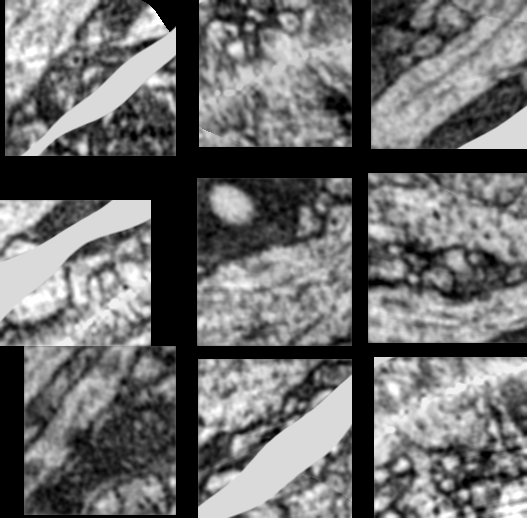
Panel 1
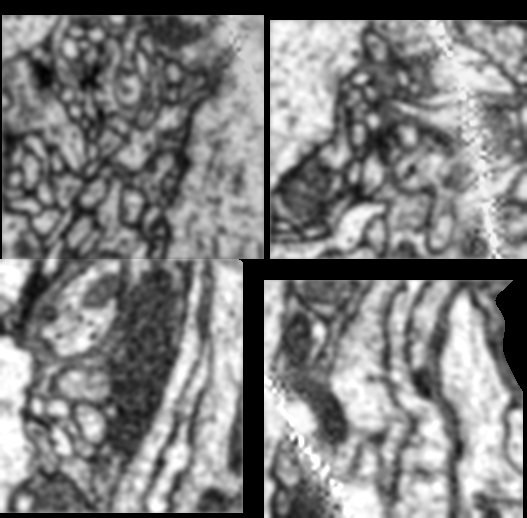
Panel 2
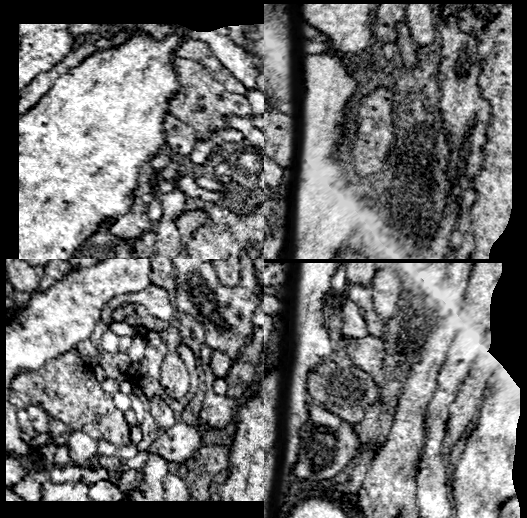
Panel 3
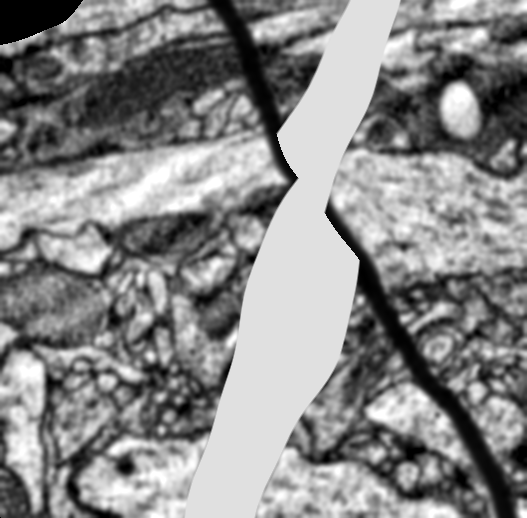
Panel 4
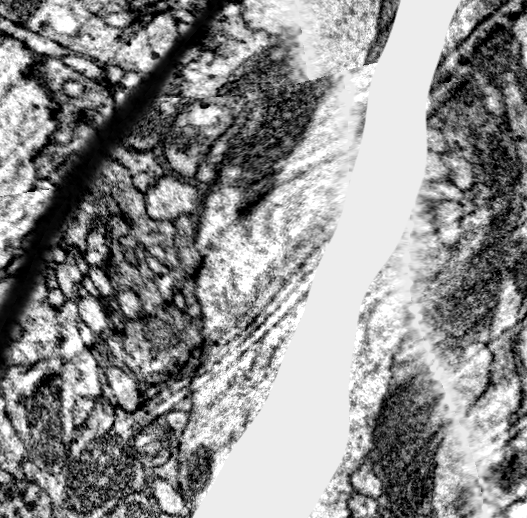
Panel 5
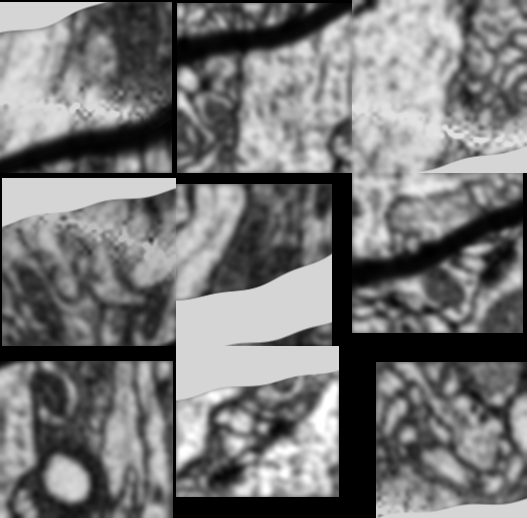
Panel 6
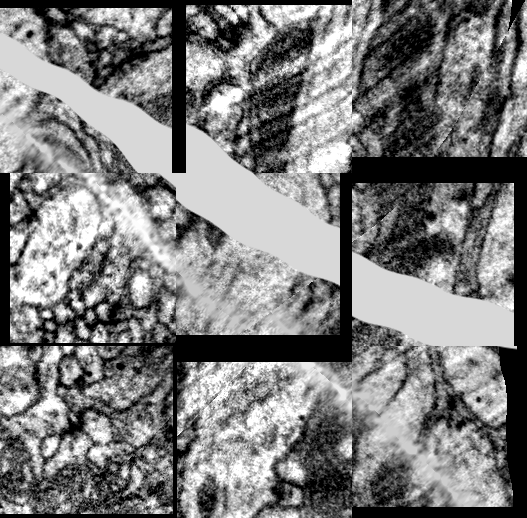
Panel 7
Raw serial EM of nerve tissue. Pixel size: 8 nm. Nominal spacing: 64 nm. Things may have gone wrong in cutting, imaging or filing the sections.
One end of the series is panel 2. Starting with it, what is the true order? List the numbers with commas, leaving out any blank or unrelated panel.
2, 3, 6, 4, 1, 7, 5

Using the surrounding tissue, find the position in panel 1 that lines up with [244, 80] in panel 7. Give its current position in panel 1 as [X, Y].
[132, 243]

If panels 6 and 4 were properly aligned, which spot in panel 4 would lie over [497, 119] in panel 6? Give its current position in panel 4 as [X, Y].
[198, 384]

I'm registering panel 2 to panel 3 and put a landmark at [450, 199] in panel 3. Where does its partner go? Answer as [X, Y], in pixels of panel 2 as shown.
[186, 336]

